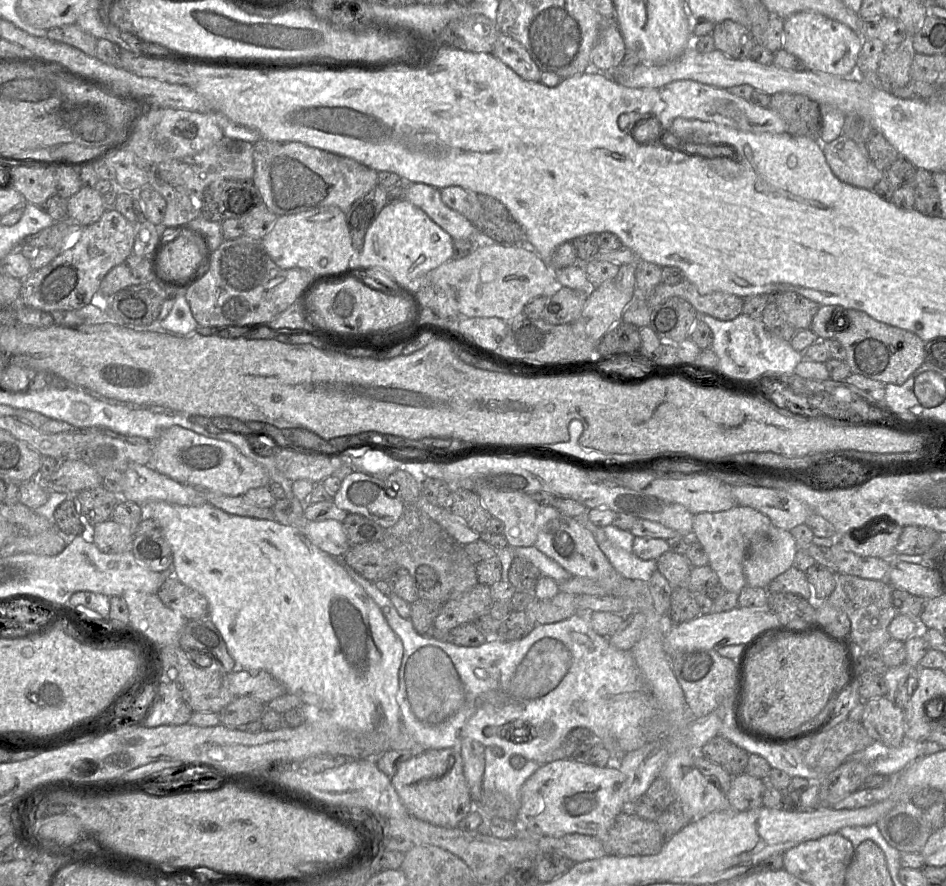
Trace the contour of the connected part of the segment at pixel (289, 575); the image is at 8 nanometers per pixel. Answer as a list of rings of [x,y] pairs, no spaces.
[[[155,501],[145,504],[143,507],[146,517],[151,517],[160,524],[162,535],[171,547],[173,554],[172,575],[207,599],[209,618],[220,632],[230,656],[237,664],[237,668],[263,670],[281,682],[287,694],[294,695],[299,699],[299,707],[297,708],[301,708],[304,722],[312,727],[321,729],[340,727],[357,735],[384,733],[388,737],[398,737],[402,732],[402,724],[396,694],[399,686],[403,645],[400,638],[388,625],[378,605],[342,568],[342,561],[314,546],[298,525],[284,525],[272,520],[233,515],[210,503],[199,506],[182,506]]]

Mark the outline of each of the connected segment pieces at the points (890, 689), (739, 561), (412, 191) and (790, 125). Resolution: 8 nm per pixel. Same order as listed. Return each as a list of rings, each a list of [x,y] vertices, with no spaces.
[[[903,663],[887,668],[884,674],[886,697],[901,710],[905,710],[917,688],[919,667]]]
[[[735,505],[726,511],[694,515],[693,537],[703,546],[710,567],[716,572],[720,585],[726,591],[739,594],[747,586],[743,564],[751,541],[754,537],[768,535],[771,526],[772,522],[766,515],[748,506]]]
[[[425,183],[408,184],[405,197],[421,208],[453,239],[476,239],[475,225],[464,215],[448,207],[441,199],[440,190]]]
[[[776,93],[771,96],[769,108],[783,119],[787,134],[818,138],[822,120],[816,102],[801,94]]]

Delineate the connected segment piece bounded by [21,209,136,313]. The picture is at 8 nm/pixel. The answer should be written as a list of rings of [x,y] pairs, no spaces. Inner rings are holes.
[[[106,210],[101,218],[84,227],[78,242],[23,280],[21,303],[43,312],[75,311],[91,303],[107,273],[133,254],[136,226],[121,213]]]

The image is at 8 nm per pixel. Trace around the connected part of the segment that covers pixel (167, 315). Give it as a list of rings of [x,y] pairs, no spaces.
[[[180,292],[176,299],[164,300],[157,320],[163,328],[181,334],[194,333],[198,327],[184,292]]]

